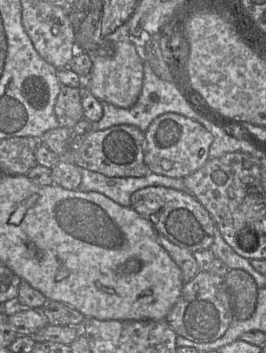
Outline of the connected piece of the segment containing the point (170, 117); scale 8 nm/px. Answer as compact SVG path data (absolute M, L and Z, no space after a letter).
M177 113L158 116L144 135L145 164L152 173L171 178L183 178L200 169L209 159L209 149L214 139L202 124Z

